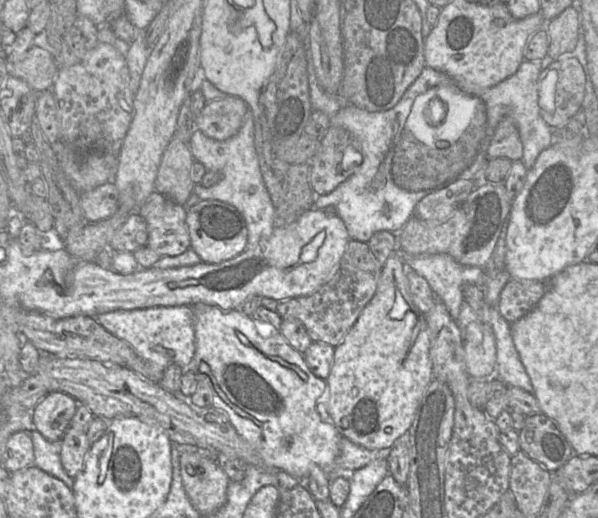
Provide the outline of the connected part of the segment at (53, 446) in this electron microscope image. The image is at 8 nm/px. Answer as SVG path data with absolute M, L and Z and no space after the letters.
M37 430L30 433L34 447L34 465L51 476L63 481L73 490L74 479L64 470L61 463L60 442L49 442Z

